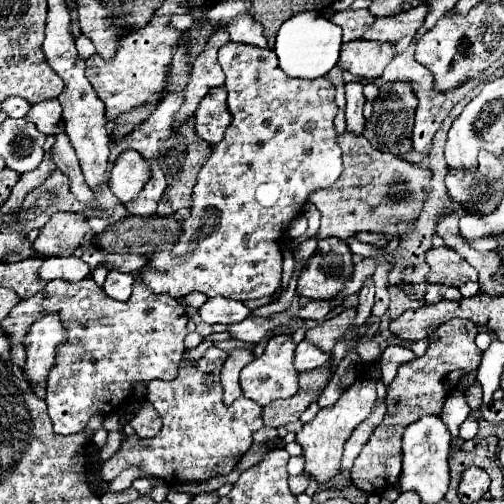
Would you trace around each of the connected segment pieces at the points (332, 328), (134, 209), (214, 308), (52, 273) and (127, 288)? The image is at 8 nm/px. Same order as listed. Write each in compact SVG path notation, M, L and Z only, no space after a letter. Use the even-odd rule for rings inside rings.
M356 307L354 309L344 309L340 315L312 327L306 331L306 339L310 343L316 343L316 347L320 347L322 351L330 353L336 345L336 341L342 339L342 335L352 327L354 319L356 319Z
M148 163L148 165L152 167L152 181L144 185L144 189L138 193L136 199L126 203L128 213L136 217L152 217L166 189L166 179L164 179L164 173L158 169L158 163Z
M212 297L200 307L200 317L204 323L240 323L250 317L250 309L242 301L234 301L228 297Z
M48 257L44 259L44 265L40 267L40 279L44 281L54 281L54 279L64 279L64 281L82 281L90 277L90 267L80 259L80 257Z
M112 269L102 285L104 293L116 301L124 301L130 297L132 293L132 283L134 283L134 275L132 273L122 273Z

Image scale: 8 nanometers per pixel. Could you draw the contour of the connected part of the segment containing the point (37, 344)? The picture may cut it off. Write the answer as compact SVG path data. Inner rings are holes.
M48 315L32 325L32 331L26 337L26 377L32 383L46 383L46 375L52 369L56 347L64 341L64 325L56 315Z

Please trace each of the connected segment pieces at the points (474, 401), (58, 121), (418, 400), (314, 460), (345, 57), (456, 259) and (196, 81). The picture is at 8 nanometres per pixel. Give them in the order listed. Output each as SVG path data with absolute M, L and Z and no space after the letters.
M474 381L470 387L468 387L468 391L466 391L466 401L468 401L468 405L470 405L470 409L478 409L480 405L482 405L482 399L480 399L480 393L482 389L480 389L480 383L478 381Z
M58 99L52 101L44 101L44 103L36 103L32 105L28 119L36 123L36 127L46 133L46 135L58 135L60 131L64 131L64 121L62 121L62 107L58 103Z
M452 319L452 321L444 323L440 329L436 329L434 333L430 333L430 337L428 337L430 345L428 345L428 351L424 357L398 367L398 375L388 385L386 417L376 427L376 431L372 433L368 443L362 447L360 455L356 457L356 461L352 465L350 479L356 489L360 489L364 493L380 495L398 483L398 477L402 473L402 435L404 435L406 427L424 415L440 415L442 413L442 405L444 405L446 397L450 395L448 373L462 370L467 376L478 369L482 351L474 343L476 333L478 333L478 327L472 321Z
M360 377L356 379L354 385L350 385L342 397L338 399L338 403L334 407L326 407L320 409L316 419L306 423L298 433L296 433L296 443L302 447L302 455L304 455L304 471L316 479L318 483L328 483L338 471L340 471L340 459L342 459L342 451L344 451L344 443L348 441L348 437L352 435L352 431L368 417L372 405L376 401L376 381L374 379L366 379Z
M366 39L348 41L342 45L338 65L352 75L374 79L380 77L384 67L394 59L392 43L372 43Z
M434 247L426 253L426 263L430 271L426 275L428 283L442 283L460 287L466 281L478 281L478 273L474 267L460 259L460 255L448 247Z
M218 29L214 31L214 35L208 39L204 51L194 61L192 67L192 79L188 83L188 87L184 89L184 105L178 111L176 117L176 127L182 125L184 117L192 115L200 103L200 99L214 87L222 87L224 85L224 73L218 65L218 49L222 45L228 43L228 31L226 29Z

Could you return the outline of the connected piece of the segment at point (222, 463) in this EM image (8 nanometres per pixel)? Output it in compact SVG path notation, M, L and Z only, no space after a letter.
M210 347L196 367L182 363L174 381L152 381L148 385L148 401L160 413L164 425L154 439L138 439L136 435L126 437L120 451L102 465L104 481L112 481L132 465L138 465L144 473L176 483L224 477L234 469L240 457L250 449L252 435L262 429L264 423L262 407L252 399L240 397L232 403L232 407L224 407L220 393L220 369L228 355L228 351Z

